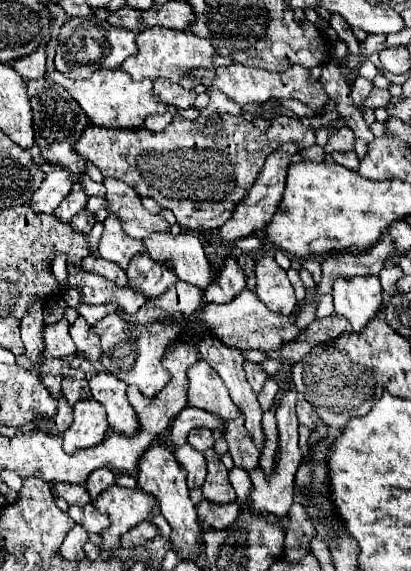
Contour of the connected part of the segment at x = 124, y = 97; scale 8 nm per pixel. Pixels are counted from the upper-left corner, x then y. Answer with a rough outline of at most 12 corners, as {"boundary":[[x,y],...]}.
{"boundary":[[120,69],[90,79],[46,76],[78,101],[96,127],[138,129],[166,113],[152,81]]}

